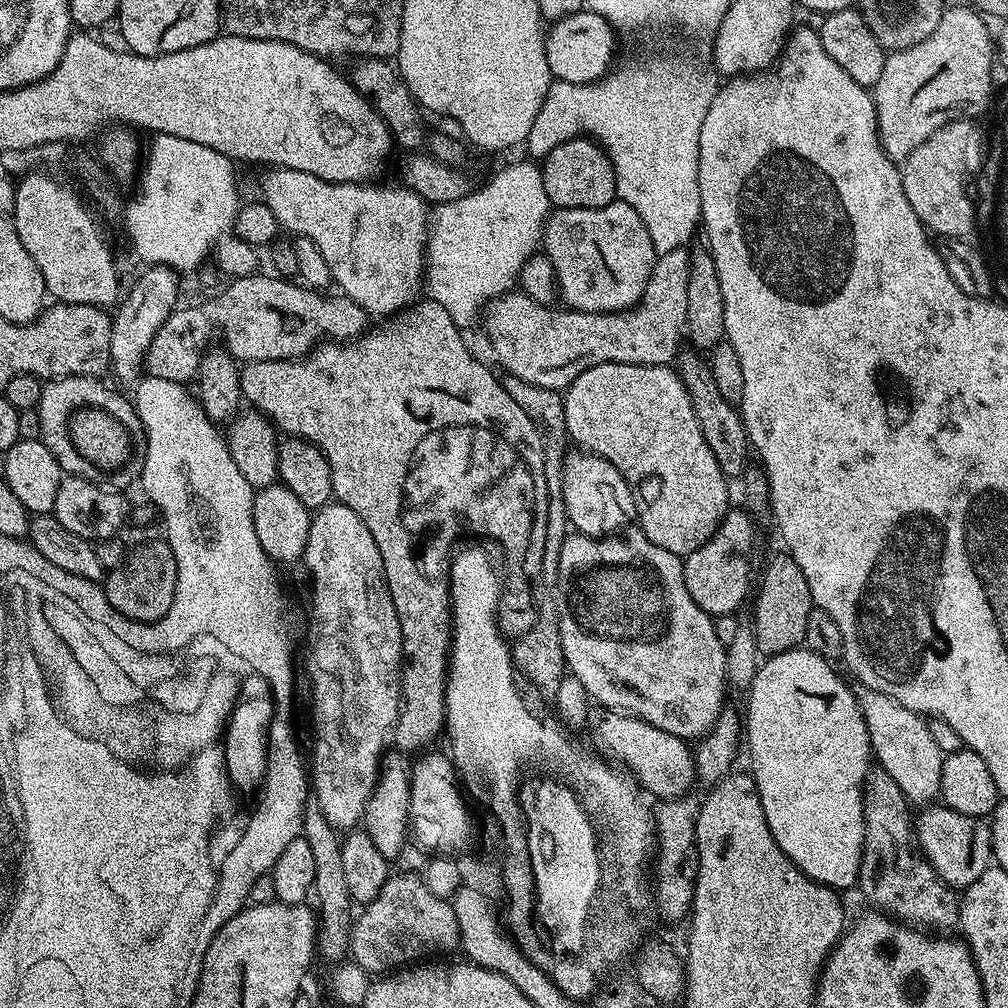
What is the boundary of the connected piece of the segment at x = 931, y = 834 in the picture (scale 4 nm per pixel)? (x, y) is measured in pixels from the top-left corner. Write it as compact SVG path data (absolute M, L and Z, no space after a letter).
M928 806L924 812L915 817L914 839L924 854L924 859L934 866L934 870L944 879L945 884L953 890L963 890L975 882L993 863L992 858L992 829L983 819L974 816L963 816L958 814L953 808L943 806Z

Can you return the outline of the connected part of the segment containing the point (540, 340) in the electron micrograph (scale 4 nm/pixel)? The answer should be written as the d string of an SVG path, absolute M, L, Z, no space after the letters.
M687 247L670 250L656 257L652 273L646 282L644 296L633 308L622 312L577 312L560 306L540 304L523 290L511 290L488 302L482 321L488 327L488 340L496 360L507 375L522 378L534 386L560 392L566 390L590 366L618 362L619 364L671 365L681 351L680 339L686 336L686 294L688 293L688 271L692 268Z

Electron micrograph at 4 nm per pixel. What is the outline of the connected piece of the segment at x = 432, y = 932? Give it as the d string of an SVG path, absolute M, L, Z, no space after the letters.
M404 872L401 876L389 875L386 886L382 886L382 894L378 894L374 902L363 905L361 912L364 913L357 920L355 917L350 928L350 956L367 974L391 974L413 962L440 958L443 952L457 951L461 947L458 918L455 917L451 903L441 893L431 892L427 883L421 877L419 880L412 872Z

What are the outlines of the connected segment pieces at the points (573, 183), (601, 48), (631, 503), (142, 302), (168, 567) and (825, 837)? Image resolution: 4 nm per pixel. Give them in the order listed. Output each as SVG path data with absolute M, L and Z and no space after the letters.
M591 138L564 140L562 146L554 146L548 156L543 157L542 169L545 178L546 194L556 208L601 208L617 199L616 179L610 158L604 149Z
M575 12L561 20L551 21L544 37L544 49L553 77L562 82L589 84L602 79L613 67L617 33L611 24L598 14Z
M587 450L572 451L565 455L562 474L562 496L566 498L569 525L582 536L610 536L627 529L637 515L636 500L626 478L606 458Z
M153 264L143 270L145 272L133 282L129 292L127 289L126 295L115 309L117 312L114 312L108 348L111 374L113 372L122 383L130 383L129 385L141 379L150 346L168 315L177 307L176 299L180 296L180 280L176 277L179 276L177 269Z
M167 539L148 540L129 551L116 568L111 569L102 581L102 587L110 606L131 620L153 624L158 618L168 615L170 602L174 602L175 587L178 586L179 563Z
M806 646L791 648L777 656L767 657L757 667L756 677L752 687L747 689L748 696L748 716L746 712L746 752L752 755L752 768L750 775L756 780L756 789L762 802L762 810L766 814L766 826L778 842L780 849L814 882L824 884L828 888L845 890L857 883L860 878L860 859L864 849L864 779L868 773L874 757L872 747L870 746L870 734L867 732L866 722L863 720L862 710L859 708L859 702L856 700L855 691L835 672L833 665L819 656L817 652L810 651Z

